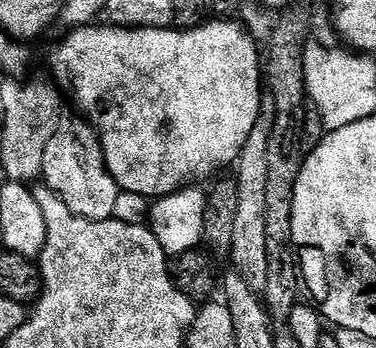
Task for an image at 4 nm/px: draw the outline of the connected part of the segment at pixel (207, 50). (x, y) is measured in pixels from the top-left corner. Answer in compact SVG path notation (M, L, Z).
M212 19L200 28L95 28L96 26L84 26L72 28L66 34L67 37L51 52L51 72L55 75L54 83L64 93L75 99L77 107L83 111L82 119L90 124L99 133L99 146L102 151L107 168L113 174L113 178L119 183L124 192L143 195L148 198L167 196L170 192L178 192L180 188L198 185L199 180L210 181L218 168L227 168L238 161L243 153L245 142L249 134L253 134L253 126L257 126L257 118L263 113L265 103L265 68L261 63L261 48L255 45L255 40L242 28L235 24L234 19Z

